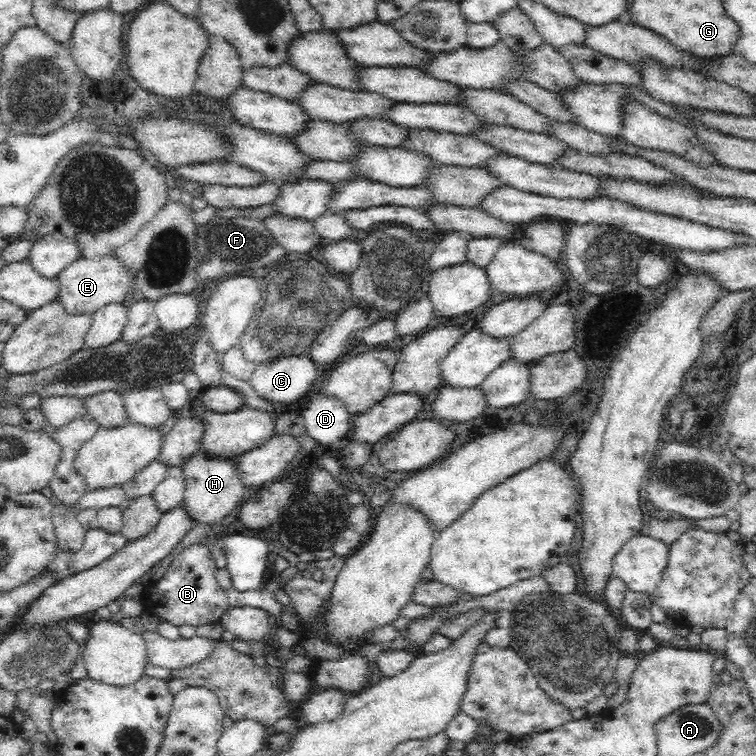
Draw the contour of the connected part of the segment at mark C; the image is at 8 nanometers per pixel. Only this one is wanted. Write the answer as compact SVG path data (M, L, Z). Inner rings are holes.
M305 353L257 363L248 382L266 401L292 404L310 392L317 376L317 365Z

